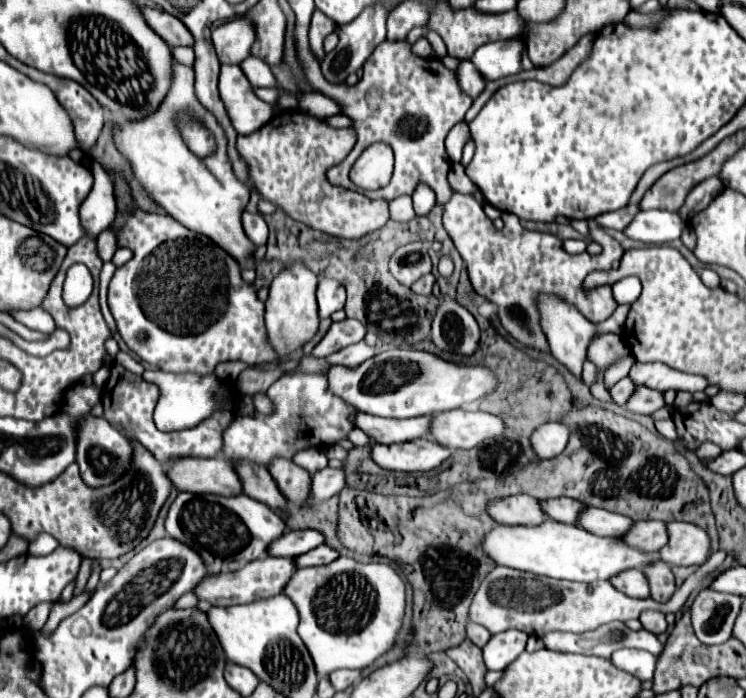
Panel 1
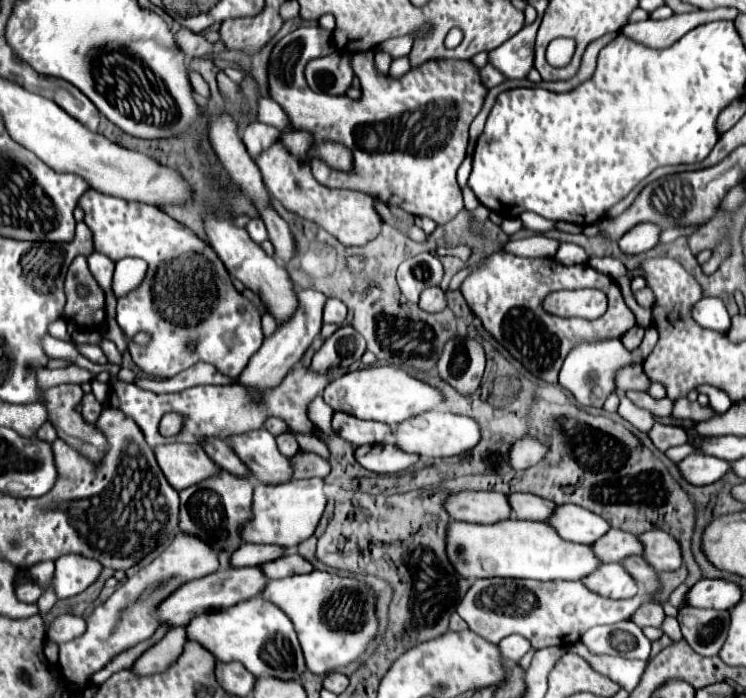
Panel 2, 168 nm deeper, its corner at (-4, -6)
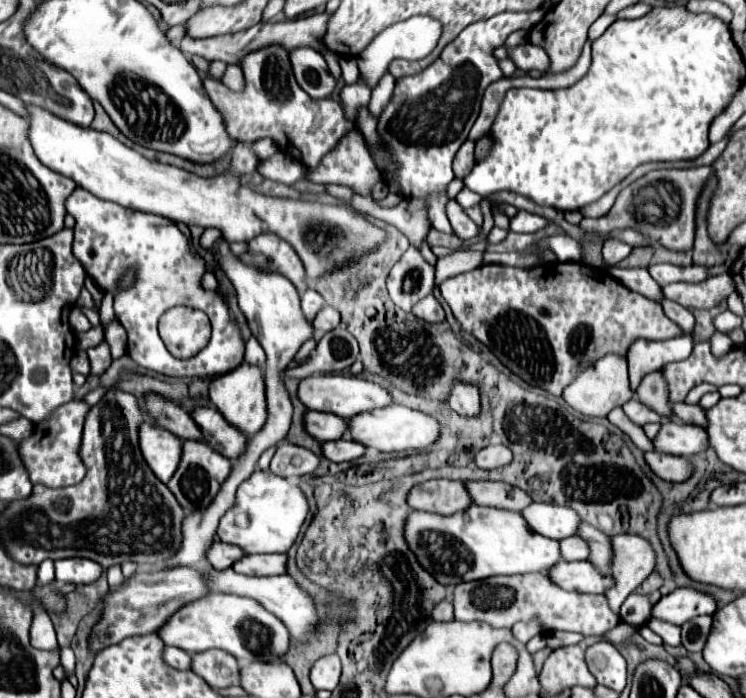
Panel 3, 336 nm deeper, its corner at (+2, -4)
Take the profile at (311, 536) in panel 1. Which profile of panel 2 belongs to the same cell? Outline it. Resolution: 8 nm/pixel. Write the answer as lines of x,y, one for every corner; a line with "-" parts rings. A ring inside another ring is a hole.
242,544
230,558
232,566
262,566
284,556
284,548
272,544

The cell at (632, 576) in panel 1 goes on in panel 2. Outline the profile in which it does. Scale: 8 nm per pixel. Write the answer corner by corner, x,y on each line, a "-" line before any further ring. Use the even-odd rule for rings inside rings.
602,564
596,572
586,576
582,582
592,592
604,598
612,598
612,600
632,598
638,592
636,580
626,572
622,564

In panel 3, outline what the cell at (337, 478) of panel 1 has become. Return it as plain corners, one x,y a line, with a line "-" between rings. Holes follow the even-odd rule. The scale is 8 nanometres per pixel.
256,470
248,480
238,486
236,506
232,506
218,526
218,538
228,544
240,546
246,554
266,554
266,552
288,552
296,542
298,532
306,520
308,502
302,490
286,478
272,474
270,470

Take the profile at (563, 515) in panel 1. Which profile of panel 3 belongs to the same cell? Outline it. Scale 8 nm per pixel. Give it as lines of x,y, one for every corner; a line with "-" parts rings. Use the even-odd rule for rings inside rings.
480,480
480,482
464,482
466,490
470,490
470,498
474,498
474,504
478,506
492,506
492,508
504,508
504,510
514,510
522,512
532,498
520,490
514,488
506,482
490,482
490,480

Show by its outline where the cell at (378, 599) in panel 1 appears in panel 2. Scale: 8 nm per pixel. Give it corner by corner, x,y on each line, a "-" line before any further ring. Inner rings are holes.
314,570
310,574
270,580
262,592
262,598
288,612
302,646
306,666
312,674
326,676
330,672
338,672
342,666
360,660
366,648
376,640
378,594
362,580
338,576
326,570

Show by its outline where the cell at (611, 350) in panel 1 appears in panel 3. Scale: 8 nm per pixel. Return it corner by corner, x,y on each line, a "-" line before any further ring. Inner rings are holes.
662,372
646,374
642,378
636,394
638,394
640,402
644,402
648,408
658,412
660,416
676,420
674,414
670,414
670,400
668,400
668,394
666,394
666,380
662,378

